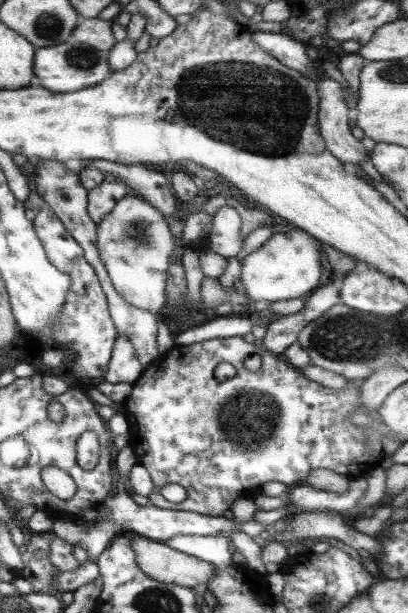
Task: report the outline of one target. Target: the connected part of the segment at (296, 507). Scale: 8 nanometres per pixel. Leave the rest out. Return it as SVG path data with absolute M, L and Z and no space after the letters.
M362 476L352 477L347 482L347 490L340 495L314 489L304 483L292 485L287 499L268 497L258 493L254 498L257 510L272 511L278 508L290 508L290 516L297 512L323 511L345 513L357 505L365 494L367 481Z

